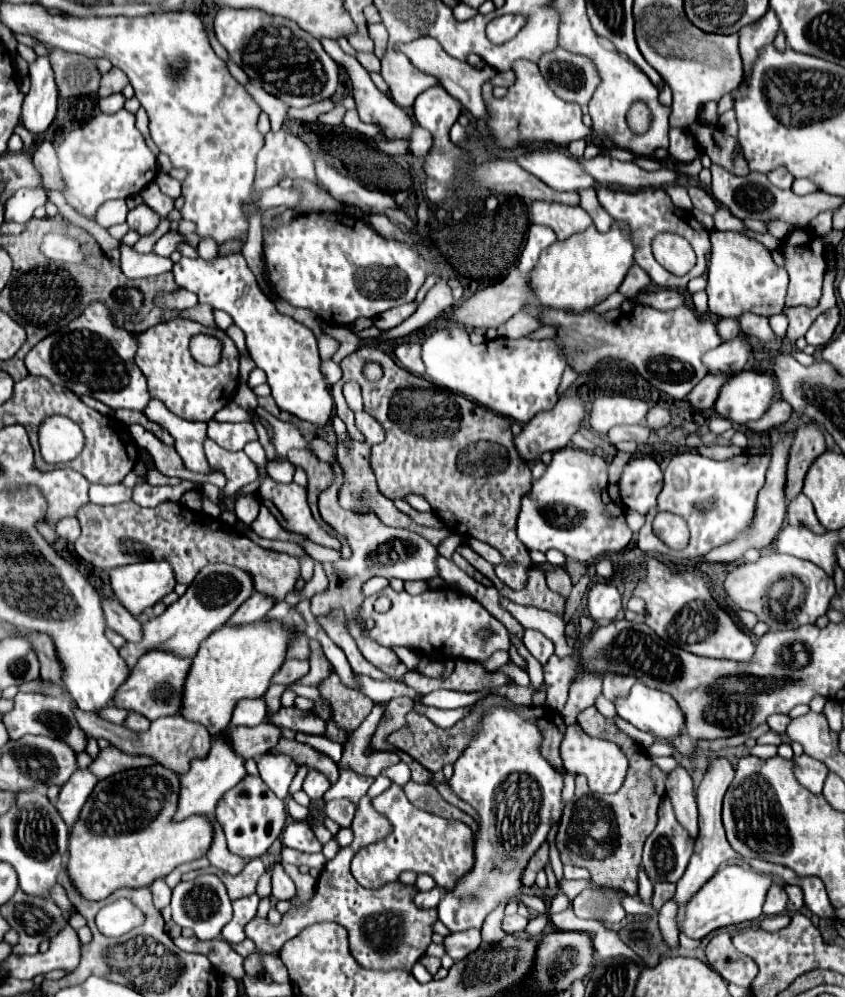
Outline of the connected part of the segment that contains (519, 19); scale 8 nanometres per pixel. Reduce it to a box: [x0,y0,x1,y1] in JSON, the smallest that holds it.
[487,14,525,44]

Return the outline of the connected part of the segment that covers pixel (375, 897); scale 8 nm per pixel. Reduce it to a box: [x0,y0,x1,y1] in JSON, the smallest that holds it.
[243,794,437,976]

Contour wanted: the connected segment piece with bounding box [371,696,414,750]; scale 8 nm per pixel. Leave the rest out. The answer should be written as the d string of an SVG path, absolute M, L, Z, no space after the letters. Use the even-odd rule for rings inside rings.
M407 696L395 698L388 702L389 708L386 707L385 716L375 730L375 736L371 738L371 748L375 748L375 750L391 750L393 748L387 742L387 736L393 730L397 731L399 728L407 726L405 717L412 710L413 705L414 701Z

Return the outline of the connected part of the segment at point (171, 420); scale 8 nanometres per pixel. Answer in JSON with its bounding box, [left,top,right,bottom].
[145,398,219,474]

